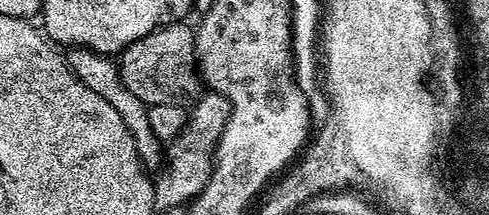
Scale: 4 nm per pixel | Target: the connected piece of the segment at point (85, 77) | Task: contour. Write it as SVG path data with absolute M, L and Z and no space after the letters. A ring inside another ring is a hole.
M80 47L70 48L68 52L64 54L64 58L71 72L73 72L84 85L91 87L91 91L95 91L95 95L103 95L103 99L107 99L107 103L111 103L111 107L115 107L115 111L119 111L119 119L123 119L127 131L131 131L131 135L135 139L135 151L139 155L139 159L146 170L160 170L163 165L162 142L158 141L157 137L151 131L149 111L143 103L143 99L137 98L137 96L128 89L127 83L123 83L118 62L114 60L112 56L97 53L94 49L82 49Z

